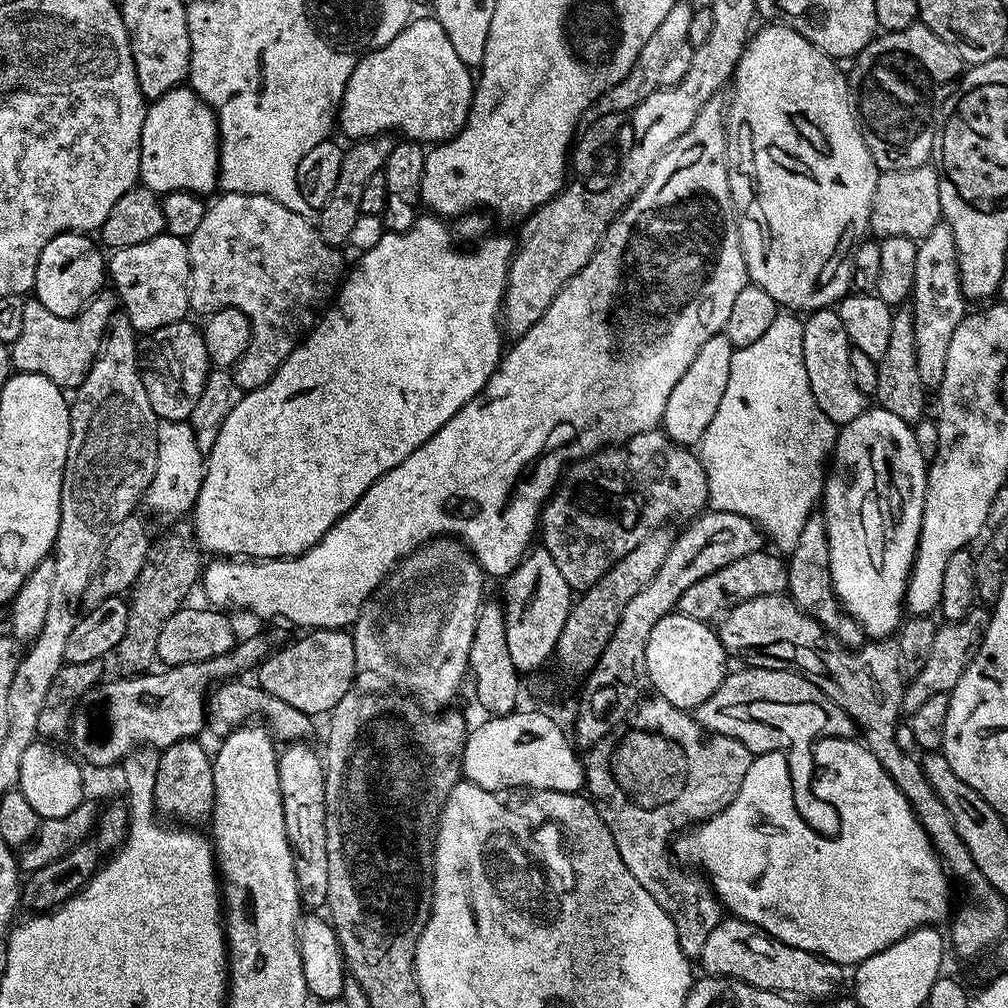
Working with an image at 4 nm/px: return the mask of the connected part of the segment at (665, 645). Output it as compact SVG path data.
M673 610L668 615L658 618L654 630L650 630L650 638L646 642L647 683L653 684L655 695L666 698L674 706L685 710L694 710L723 682L729 671L730 657L724 651L719 635L712 632L707 623Z

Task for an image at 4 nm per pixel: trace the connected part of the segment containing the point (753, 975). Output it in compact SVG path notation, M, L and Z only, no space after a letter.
M735 918L721 919L720 924L710 930L710 938L706 938L706 946L702 946L698 964L704 967L703 971L707 975L729 976L762 990L791 994L808 1002L827 1001L833 995L831 992L839 986L845 972L841 965L819 956L817 952L786 946L759 928L754 928L750 922Z

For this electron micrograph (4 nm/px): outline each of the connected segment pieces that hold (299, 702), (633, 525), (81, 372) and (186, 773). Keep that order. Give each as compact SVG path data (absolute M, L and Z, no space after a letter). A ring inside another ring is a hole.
M321 628L319 630L309 631L307 634L300 634L300 637L298 637L293 644L288 644L285 648L278 649L277 652L275 652L275 650L269 651L258 665L258 673L259 672L260 677L258 677L258 683L260 687L265 688L270 694L274 694L274 698L282 698L282 702L290 702L290 706L294 706L294 710L302 710L307 716L319 718L319 716L322 715L321 717L323 717L325 714L331 713L332 708L338 706L338 702L342 702L342 698L346 698L348 692L353 691L354 684L352 684L352 679L357 679L358 673L356 670L356 655L354 654L352 633L348 630Z
M663 430L634 434L628 440L605 446L592 453L592 455L575 461L567 467L556 491L548 497L548 502L544 505L542 513L542 536L544 532L544 540L542 540L542 547L550 554L550 558L554 558L558 570L562 570L562 578L566 579L567 584L573 588L573 591L583 592L588 588L592 588L617 561L628 554L630 550L634 550L634 547L638 546L638 543L642 542L643 538L646 538L646 535L650 534L654 529L663 527L667 522L670 522L668 520L674 517L682 518L681 520L695 519L707 507L707 504L708 483L706 482L705 470L699 455L691 447L676 444Z
M112 290L97 292L96 297L79 314L70 318L50 314L50 310L46 310L40 300L25 299L22 335L18 342L10 346L13 369L16 372L42 374L42 378L54 382L61 390L76 390L86 379L91 364L96 360L108 332L108 325L117 312L118 297Z
M199 739L179 740L160 752L158 774L154 778L154 800L161 817L173 816L184 826L200 826L212 815L214 806L213 757L200 745Z

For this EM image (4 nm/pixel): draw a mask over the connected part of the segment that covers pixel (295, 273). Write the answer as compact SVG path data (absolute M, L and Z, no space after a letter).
M224 192L217 195L216 201L211 201L206 210L206 218L202 218L202 223L198 225L198 230L194 230L194 234L188 237L186 243L188 246L188 302L193 313L204 312L203 314L211 314L222 310L223 308L233 308L240 310L242 314L246 314L246 318L252 327L252 337L250 338L250 346L246 350L246 354L241 360L237 360L231 369L234 382L238 384L243 393L252 392L256 388L266 386L266 382L270 382L274 378L276 371L282 366L282 362L286 362L286 358L300 344L300 341L308 335L316 326L317 320L324 315L326 309L331 305L345 275L346 264L344 268L344 256L339 247L327 244L320 237L319 227L315 223L312 224L300 212L295 212L292 208L287 208L287 203L275 200L269 196L259 196L258 194L242 194L241 192Z

